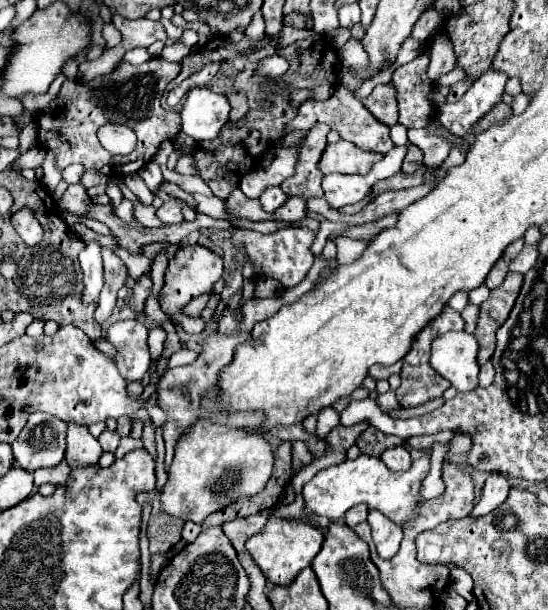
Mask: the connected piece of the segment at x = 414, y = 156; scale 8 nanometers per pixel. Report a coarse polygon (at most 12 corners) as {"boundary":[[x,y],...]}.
{"boundary":[[411,145],[401,171],[413,175],[423,165],[423,153]]}

